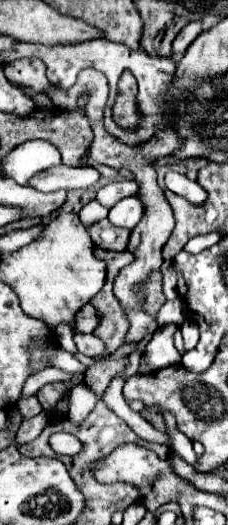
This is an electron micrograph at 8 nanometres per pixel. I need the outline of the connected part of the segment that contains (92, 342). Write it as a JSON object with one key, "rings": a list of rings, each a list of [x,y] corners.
{"rings":[[[73,328],[73,340],[77,344],[77,350],[83,352],[85,356],[97,356],[97,354],[101,354],[105,350],[97,336],[81,334],[81,332],[77,332],[77,328]]]}

